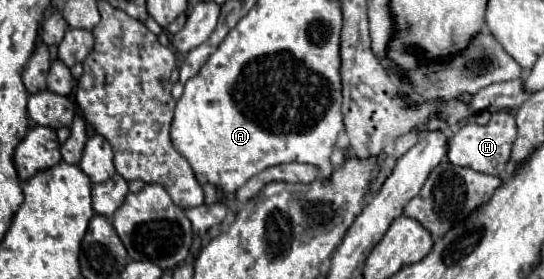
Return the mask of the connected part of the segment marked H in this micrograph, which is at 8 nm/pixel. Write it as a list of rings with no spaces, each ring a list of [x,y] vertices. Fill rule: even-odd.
[[[494,112],[490,122],[486,126],[480,126],[476,122],[464,124],[458,132],[452,134],[448,142],[448,160],[456,166],[468,166],[482,174],[502,176],[510,162],[510,150],[516,140],[516,122],[510,112]]]

